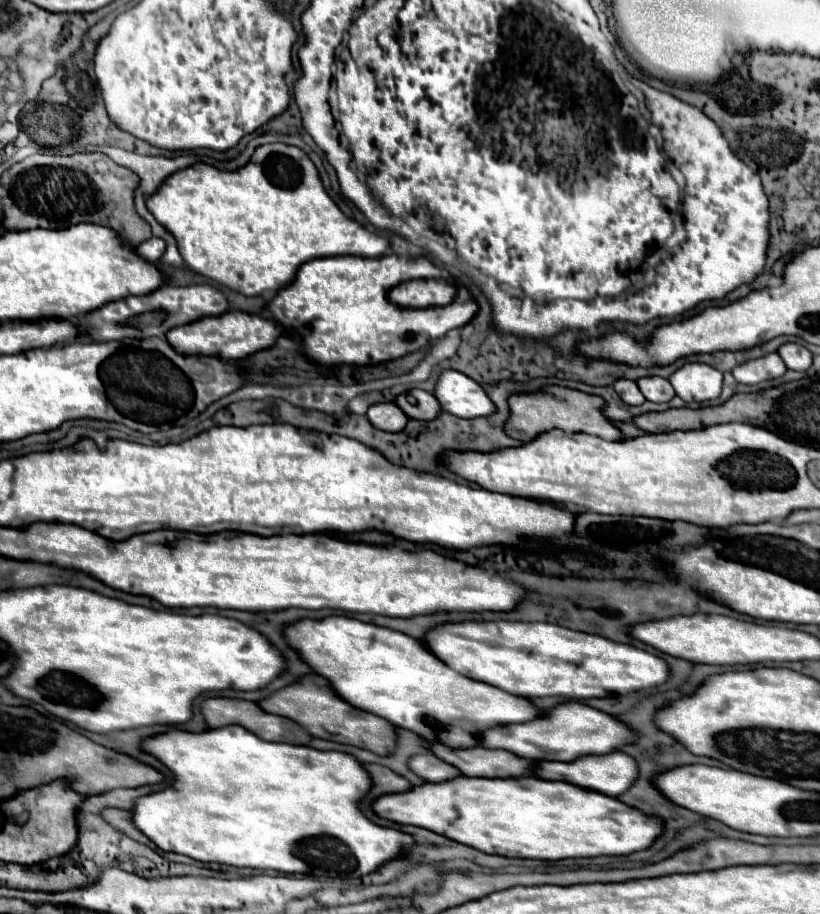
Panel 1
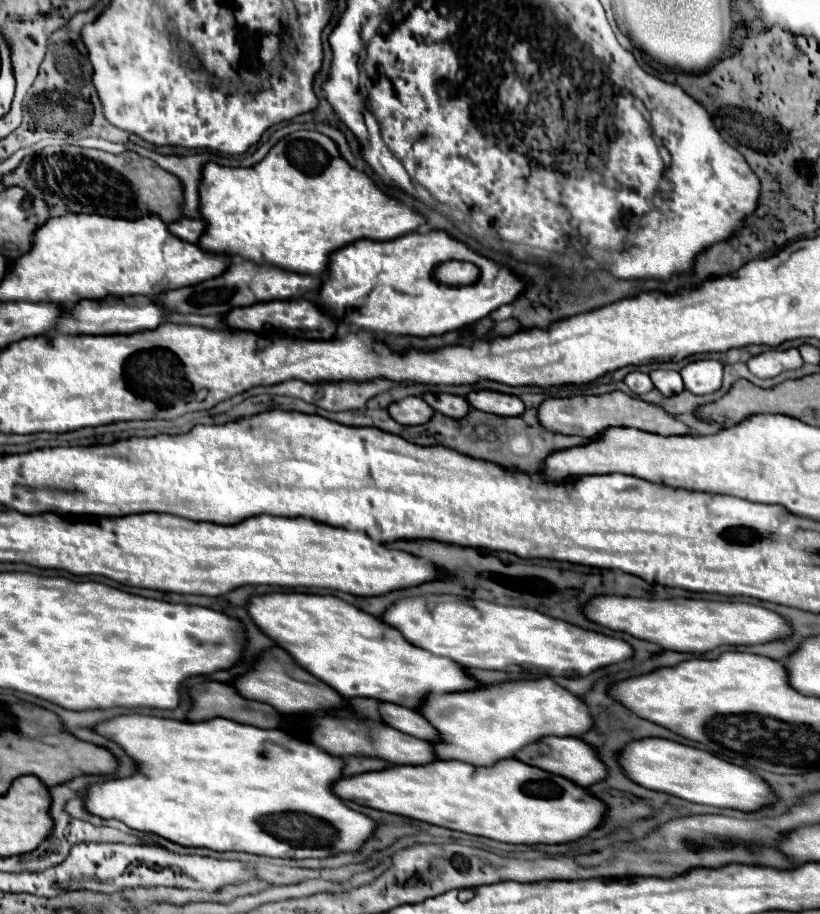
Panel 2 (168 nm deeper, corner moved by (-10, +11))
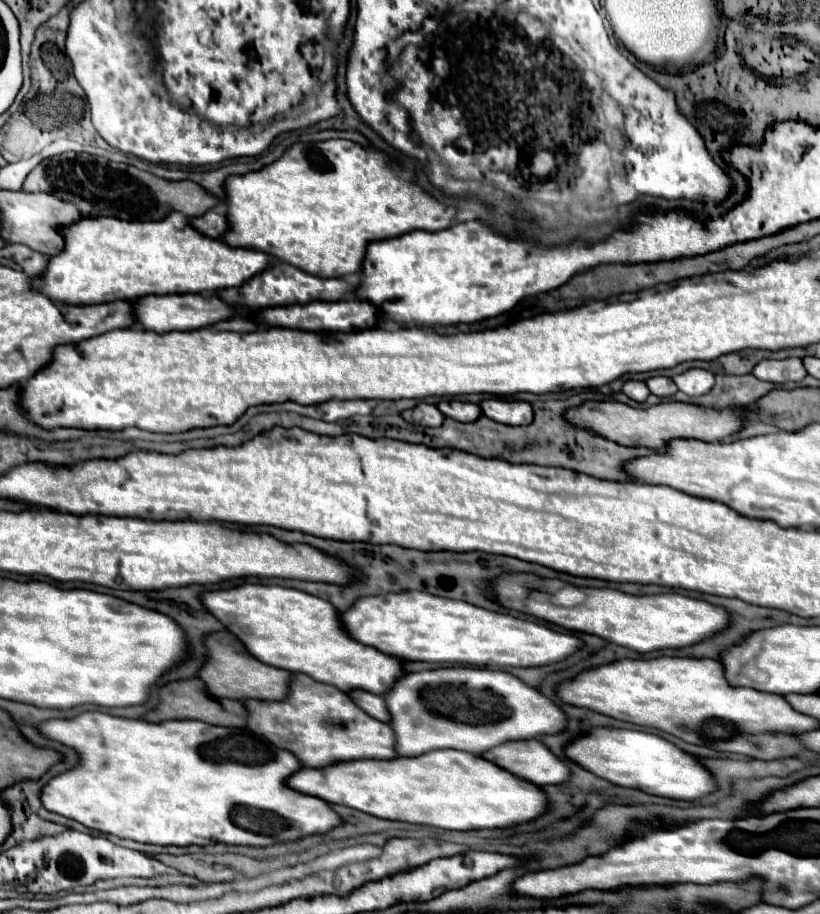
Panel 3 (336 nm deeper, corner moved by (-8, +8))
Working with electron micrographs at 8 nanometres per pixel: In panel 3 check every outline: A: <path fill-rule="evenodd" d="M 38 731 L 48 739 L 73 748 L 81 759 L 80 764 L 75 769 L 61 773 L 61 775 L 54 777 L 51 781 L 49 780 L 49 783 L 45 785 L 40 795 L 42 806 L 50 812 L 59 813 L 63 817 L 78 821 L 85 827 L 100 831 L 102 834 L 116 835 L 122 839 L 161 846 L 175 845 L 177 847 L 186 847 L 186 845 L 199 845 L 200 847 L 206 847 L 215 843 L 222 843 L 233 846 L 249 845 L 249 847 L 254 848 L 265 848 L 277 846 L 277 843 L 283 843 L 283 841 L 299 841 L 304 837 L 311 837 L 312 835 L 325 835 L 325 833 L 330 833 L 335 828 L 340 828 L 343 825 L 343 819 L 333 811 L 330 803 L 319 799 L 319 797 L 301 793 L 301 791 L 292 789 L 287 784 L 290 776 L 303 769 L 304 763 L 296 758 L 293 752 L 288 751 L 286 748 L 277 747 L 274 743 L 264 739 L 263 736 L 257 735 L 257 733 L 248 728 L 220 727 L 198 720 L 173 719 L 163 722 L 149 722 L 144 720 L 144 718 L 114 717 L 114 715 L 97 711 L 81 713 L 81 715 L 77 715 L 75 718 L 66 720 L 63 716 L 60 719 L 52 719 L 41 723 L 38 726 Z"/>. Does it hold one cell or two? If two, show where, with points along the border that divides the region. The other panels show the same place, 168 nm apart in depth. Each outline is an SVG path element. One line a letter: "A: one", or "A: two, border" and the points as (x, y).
A: one

